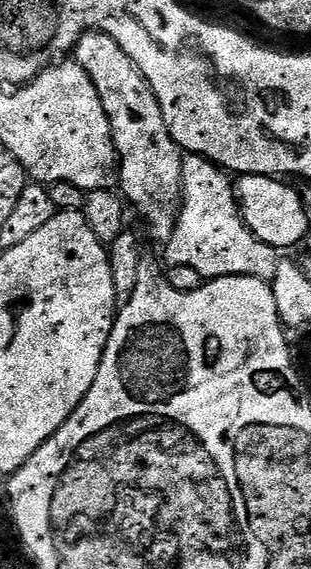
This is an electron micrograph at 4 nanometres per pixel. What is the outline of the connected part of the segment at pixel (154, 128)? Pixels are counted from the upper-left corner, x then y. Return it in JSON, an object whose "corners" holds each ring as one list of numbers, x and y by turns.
{"corners":[[85,30,75,47,75,60,91,76,91,84,95,84,95,92,99,92,99,101,103,103,103,112,107,112,107,120,111,124,111,136,117,149,117,161,119,163,119,187,124,201,130,207,137,209,139,217,145,221,149,234,158,244,169,241,169,237,175,232,177,219,181,216,181,177,183,176,183,164,181,159,183,151,177,141,171,136,167,124,163,120,163,112,159,108,159,100,151,88,151,84,139,72,139,68,115,44,111,36,104,34,102,30]]}

